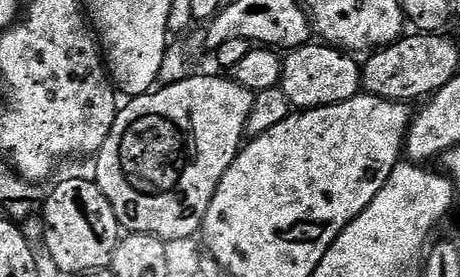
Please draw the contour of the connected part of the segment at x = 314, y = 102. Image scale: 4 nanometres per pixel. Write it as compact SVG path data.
M306 43L299 49L294 49L284 58L281 67L281 83L279 88L285 93L286 100L294 110L304 111L318 109L324 105L343 103L347 99L358 96L361 86L361 70L358 62L352 56L337 49L330 49L323 43Z

